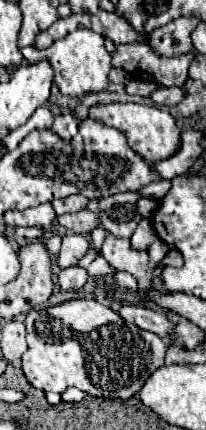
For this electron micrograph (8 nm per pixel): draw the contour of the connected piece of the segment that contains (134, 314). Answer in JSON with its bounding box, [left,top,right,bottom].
[118,304,172,338]

